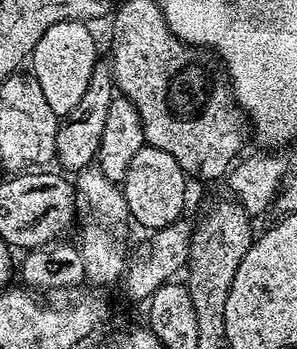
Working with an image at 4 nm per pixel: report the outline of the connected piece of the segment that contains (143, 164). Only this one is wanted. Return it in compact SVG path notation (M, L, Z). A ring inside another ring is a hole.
M144 147L134 154L130 170L126 170L122 181L122 191L126 198L129 217L137 220L147 230L169 228L184 213L184 180L186 173L180 169L178 162L166 154L166 150Z

